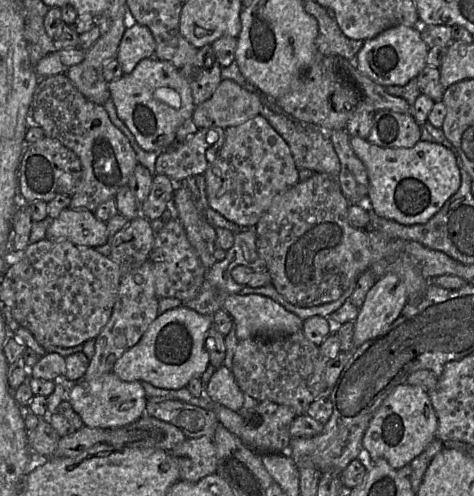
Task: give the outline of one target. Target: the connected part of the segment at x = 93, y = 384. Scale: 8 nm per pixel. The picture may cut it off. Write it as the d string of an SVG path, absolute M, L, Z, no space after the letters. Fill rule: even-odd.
M113 372L105 373L91 381L68 384L67 401L81 417L84 426L113 429L136 421L145 414L147 396L141 382L125 382Z

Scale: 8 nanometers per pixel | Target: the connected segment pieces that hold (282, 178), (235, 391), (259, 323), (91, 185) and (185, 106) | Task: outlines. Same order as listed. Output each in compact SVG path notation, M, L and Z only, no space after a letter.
M260 114L242 124L225 128L224 143L217 156L215 154L213 157L204 175L210 206L229 221L242 227L255 227L274 197L299 181L298 168L288 144Z
M223 365L210 377L204 396L211 403L225 406L235 412L244 404L244 393L236 383L231 370Z
M228 293L222 309L233 320L238 341L251 337L277 338L303 329L303 320L299 316L259 294Z
M64 73L39 79L32 100L31 123L39 125L45 136L61 142L80 159L82 174L80 183L71 197L71 208L94 211L104 201L115 198L118 191L127 185L138 159L129 139L110 120L105 107L87 99Z
M149 57L142 59L131 73L109 82L111 98L119 118L126 124L136 138L139 146L146 151L164 151L176 140L177 130L187 119L192 118L196 104L188 80L172 62Z

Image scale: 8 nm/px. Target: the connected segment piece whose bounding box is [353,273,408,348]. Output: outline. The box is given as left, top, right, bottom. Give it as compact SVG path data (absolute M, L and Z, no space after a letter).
M387 273L378 278L368 291L354 321L353 342L356 348L389 327L407 302L405 285L397 274Z

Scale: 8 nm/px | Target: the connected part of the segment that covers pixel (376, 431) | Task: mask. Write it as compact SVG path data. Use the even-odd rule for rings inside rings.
M407 383L398 385L376 410L363 436L363 447L372 458L385 459L398 470L408 465L436 439L438 419L428 390Z

